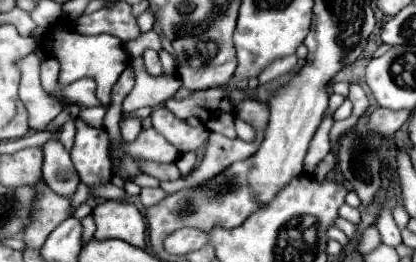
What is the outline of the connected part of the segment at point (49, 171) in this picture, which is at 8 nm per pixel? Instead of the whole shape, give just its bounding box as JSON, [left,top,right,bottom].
[43,130,79,196]

